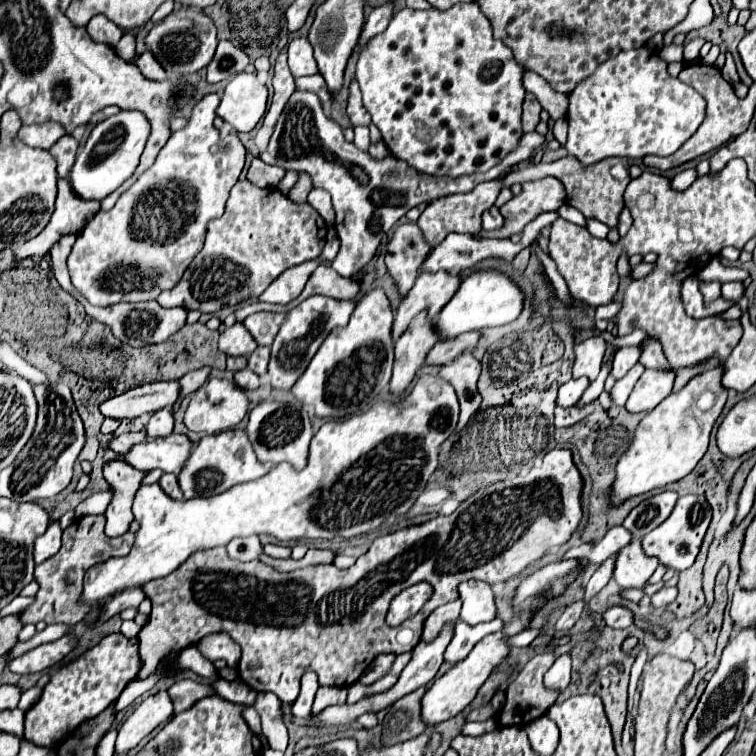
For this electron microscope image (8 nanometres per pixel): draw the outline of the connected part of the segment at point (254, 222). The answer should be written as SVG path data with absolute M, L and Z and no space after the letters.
M240 180L230 192L226 212L208 224L204 248L186 268L182 280L158 296L158 304L216 314L222 306L258 298L284 270L318 258L324 236L326 224L308 202L294 204L278 190L256 188L248 180Z

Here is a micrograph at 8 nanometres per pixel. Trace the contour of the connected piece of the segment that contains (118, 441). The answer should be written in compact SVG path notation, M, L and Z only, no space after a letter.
M136 432L136 434L122 434L122 436L114 436L110 442L108 442L108 448L116 454L124 454L130 450L130 446L138 444L138 442L144 442L146 440L146 432Z

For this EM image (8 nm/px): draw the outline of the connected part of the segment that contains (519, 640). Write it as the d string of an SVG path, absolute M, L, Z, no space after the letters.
M528 628L528 630L524 630L522 634L518 634L518 636L514 636L512 640L510 640L510 644L514 644L514 646L518 646L518 648L524 648L524 646L528 646L536 636L540 636L540 632L536 630L536 628Z

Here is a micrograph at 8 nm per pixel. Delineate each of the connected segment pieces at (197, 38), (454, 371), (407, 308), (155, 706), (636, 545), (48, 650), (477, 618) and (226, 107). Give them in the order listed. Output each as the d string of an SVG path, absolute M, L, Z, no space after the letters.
M180 8L168 14L162 22L158 22L146 36L146 48L156 56L168 76L184 76L194 74L206 68L216 50L216 26L214 22L196 8Z
M470 350L462 352L450 364L440 368L440 378L450 382L460 400L460 420L456 426L456 434L464 430L468 420L478 412L482 396L476 390L476 382L480 376L480 362L472 356Z
M446 270L420 274L414 288L408 292L408 296L400 302L396 310L392 338L400 338L400 334L408 328L410 320L424 308L428 308L428 318L436 318L446 306L446 302L450 302L450 298L456 294L460 282L460 274L448 274Z
M158 692L148 696L122 724L116 740L116 752L124 754L132 750L144 736L148 736L156 726L172 716L172 700L168 692Z
M632 540L624 546L614 564L614 582L620 588L644 588L648 578L658 566L656 558L648 558L640 546L640 540Z
M62 636L60 640L40 644L34 650L28 650L24 656L10 662L10 672L16 674L36 674L52 668L58 664L64 656L68 656L78 646L78 636Z
M480 580L460 582L458 592L462 598L460 618L464 622L480 624L480 622L490 622L496 618L494 596L492 596L492 590L486 582L480 582Z
M240 72L224 88L216 116L228 122L236 132L250 132L266 112L268 90L254 74Z

